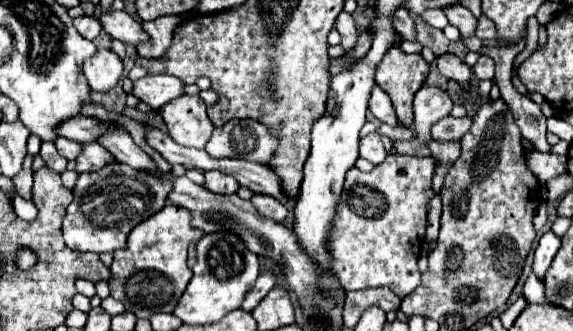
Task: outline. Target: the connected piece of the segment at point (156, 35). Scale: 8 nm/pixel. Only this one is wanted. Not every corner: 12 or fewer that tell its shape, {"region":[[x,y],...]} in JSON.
{"region":[[179,16],[143,22],[151,46],[137,48],[143,58],[161,58],[173,40]]}

